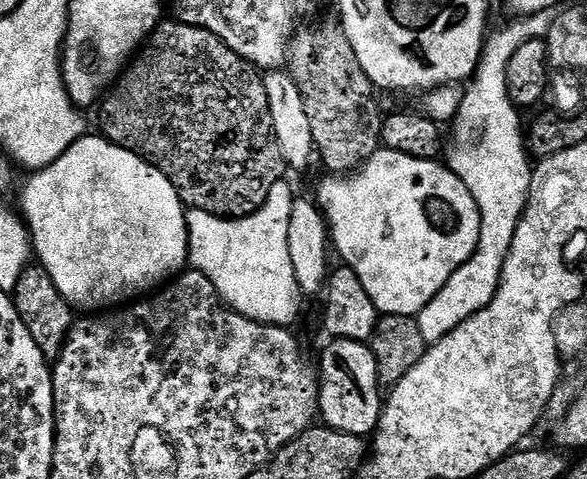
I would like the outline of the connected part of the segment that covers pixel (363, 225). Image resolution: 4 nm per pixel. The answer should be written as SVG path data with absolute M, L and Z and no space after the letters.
M379 149L356 173L326 177L318 187L316 202L328 224L333 250L343 264L360 277L360 285L382 315L413 315L444 289L448 277L474 256L480 241L480 213L472 193L449 166L432 159L417 159L404 153Z

